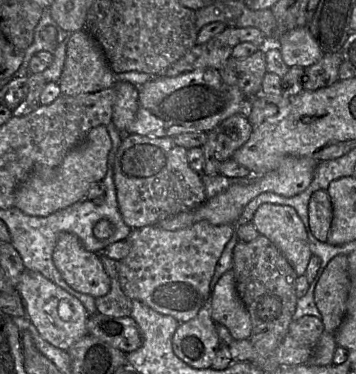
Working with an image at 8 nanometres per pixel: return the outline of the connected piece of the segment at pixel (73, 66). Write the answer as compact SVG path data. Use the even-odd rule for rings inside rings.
M87 30L69 33L64 66L58 80L61 95L96 92L114 84L114 73L95 38Z

